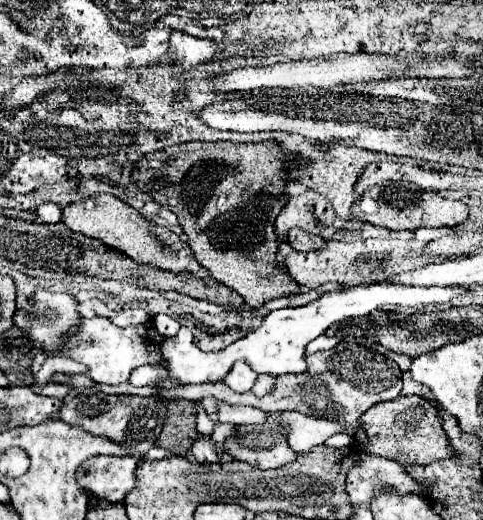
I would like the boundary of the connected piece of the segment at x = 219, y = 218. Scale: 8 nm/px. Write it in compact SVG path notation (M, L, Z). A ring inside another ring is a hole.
M191 141L191 143L179 143L179 145L171 145L163 151L155 151L155 153L147 153L145 157L141 157L135 167L131 169L131 181L147 195L153 197L153 201L157 201L159 205L171 209L177 219L179 219L179 225L183 227L183 233L187 235L187 243L193 251L193 255L197 257L197 261L209 269L211 277L221 281L223 285L235 289L249 307L263 307L267 301L271 299L277 299L277 297L289 297L289 295L295 295L299 293L299 283L283 269L279 267L273 259L275 259L275 253L277 253L277 237L275 237L275 229L273 229L273 223L279 215L279 211L283 209L285 205L285 197L281 195L281 189L287 181L287 167L283 163L283 153L281 153L281 147L275 143L275 141L265 141L265 143L205 143L205 141Z

